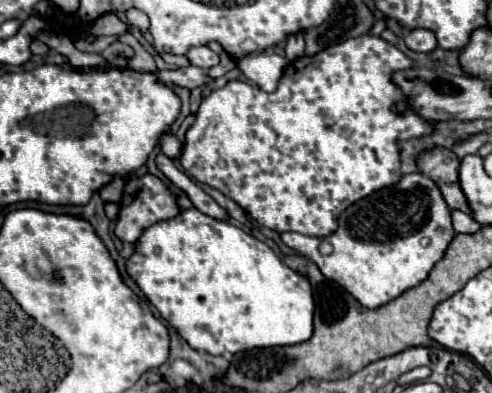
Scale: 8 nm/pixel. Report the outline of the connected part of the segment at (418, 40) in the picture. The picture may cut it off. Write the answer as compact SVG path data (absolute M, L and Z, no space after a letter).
M414 28L414 30L408 30L404 34L404 42L410 50L430 52L436 48L436 34L432 30L426 30L426 28Z

